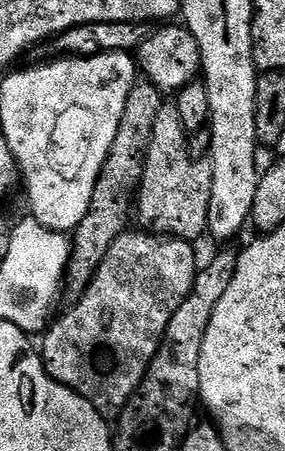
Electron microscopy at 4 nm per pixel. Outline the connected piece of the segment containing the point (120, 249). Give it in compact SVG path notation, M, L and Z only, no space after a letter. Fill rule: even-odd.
M129 228L114 240L106 260L92 277L92 282L72 307L49 325L43 335L44 367L55 382L69 386L80 394L105 419L115 419L128 405L132 395L144 383L154 356L164 342L170 320L187 300L194 288L198 265L196 250L191 241L153 234L143 228Z

